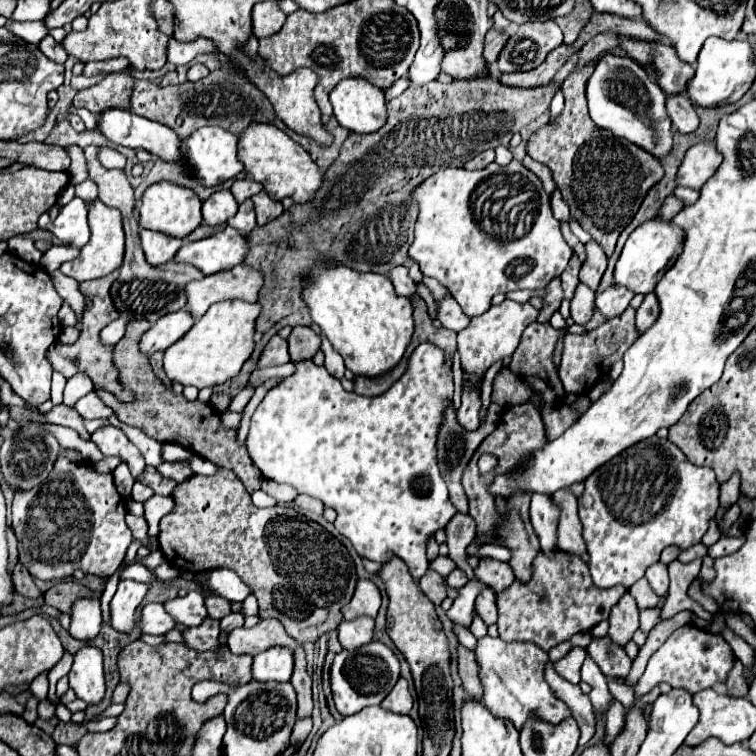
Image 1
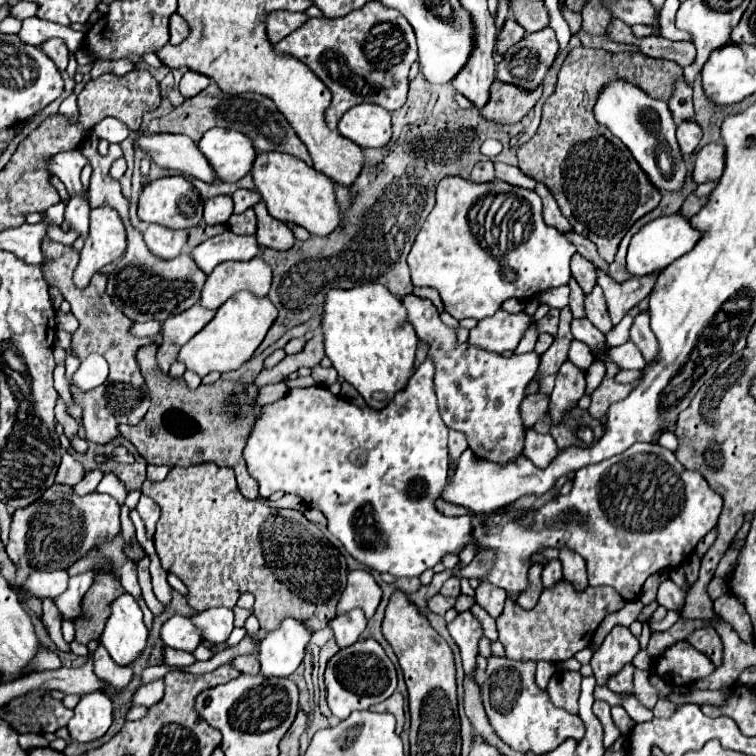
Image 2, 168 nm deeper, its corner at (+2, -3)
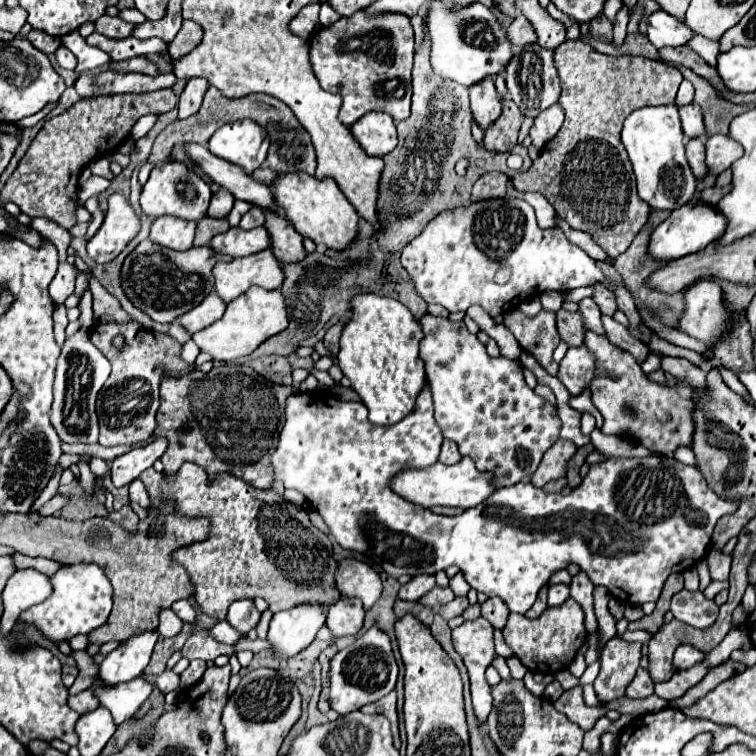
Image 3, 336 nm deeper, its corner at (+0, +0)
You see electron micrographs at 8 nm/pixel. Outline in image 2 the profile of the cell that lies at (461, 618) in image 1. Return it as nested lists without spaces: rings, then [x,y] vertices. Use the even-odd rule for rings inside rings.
[[[461,612],[457,614],[457,618],[453,622],[447,624],[451,638],[455,640],[455,644],[461,650],[461,658],[463,658],[463,668],[465,672],[473,672],[475,670],[475,656],[477,656],[477,640],[483,636],[481,624],[479,620],[471,614],[471,612]]]

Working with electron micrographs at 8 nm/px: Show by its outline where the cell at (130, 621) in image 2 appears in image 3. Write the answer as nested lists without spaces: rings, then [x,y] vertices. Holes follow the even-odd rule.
[[[141,633],[131,637],[129,641],[123,641],[121,647],[117,647],[113,653],[109,653],[101,667],[99,667],[99,681],[105,687],[127,683],[135,677],[143,675],[143,669],[149,663],[149,657],[153,653],[153,645],[157,643],[157,633]]]

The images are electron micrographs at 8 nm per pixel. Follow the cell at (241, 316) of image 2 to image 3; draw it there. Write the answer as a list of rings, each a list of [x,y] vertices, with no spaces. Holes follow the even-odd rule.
[[[251,287],[247,293],[237,297],[227,305],[225,315],[209,325],[207,329],[193,335],[193,341],[199,345],[201,351],[209,353],[217,361],[231,361],[237,357],[245,357],[253,353],[263,341],[269,337],[285,331],[289,325],[287,321],[287,305],[283,293],[277,291],[265,291],[259,287]]]

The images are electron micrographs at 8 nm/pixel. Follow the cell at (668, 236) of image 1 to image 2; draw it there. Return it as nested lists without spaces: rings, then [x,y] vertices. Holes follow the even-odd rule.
[[[671,214],[671,216],[661,216],[649,224],[645,224],[633,238],[629,244],[629,252],[627,252],[627,272],[631,276],[647,276],[647,274],[655,274],[665,270],[669,264],[673,264],[679,256],[687,254],[697,240],[701,238],[701,234],[691,228],[689,220],[683,218],[681,214]]]

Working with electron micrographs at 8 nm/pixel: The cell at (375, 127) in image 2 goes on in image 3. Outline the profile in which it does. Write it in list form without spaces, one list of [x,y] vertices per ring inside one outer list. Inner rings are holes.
[[[367,113],[353,127],[351,133],[357,137],[359,145],[367,155],[385,157],[397,147],[397,131],[393,117],[387,113]]]

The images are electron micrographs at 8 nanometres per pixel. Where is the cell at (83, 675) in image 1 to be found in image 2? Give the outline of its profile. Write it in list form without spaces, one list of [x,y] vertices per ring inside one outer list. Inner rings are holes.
[[[101,690],[83,694],[73,712],[75,714],[69,720],[67,728],[69,728],[71,738],[79,742],[89,742],[103,736],[109,730],[111,720],[113,720],[111,698]]]

